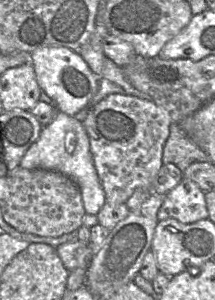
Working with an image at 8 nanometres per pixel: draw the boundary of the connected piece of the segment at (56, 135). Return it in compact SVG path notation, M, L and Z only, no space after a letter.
M58 112L50 124L43 126L36 142L25 152L19 167L53 170L69 177L81 191L83 206L87 214L97 215L106 202L105 192L90 151L88 134L82 122L75 116Z

